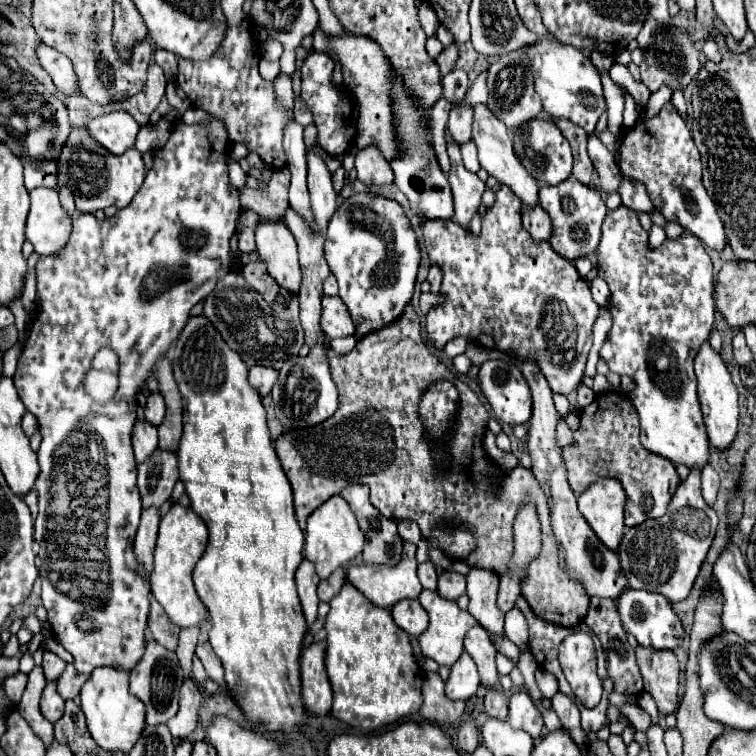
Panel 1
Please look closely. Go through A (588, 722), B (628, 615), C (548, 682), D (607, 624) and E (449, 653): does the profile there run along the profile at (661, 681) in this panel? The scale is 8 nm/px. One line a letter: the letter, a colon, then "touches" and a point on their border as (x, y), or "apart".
A: apart
B: touches (655, 648)
C: apart
D: touches (639, 669)
E: apart

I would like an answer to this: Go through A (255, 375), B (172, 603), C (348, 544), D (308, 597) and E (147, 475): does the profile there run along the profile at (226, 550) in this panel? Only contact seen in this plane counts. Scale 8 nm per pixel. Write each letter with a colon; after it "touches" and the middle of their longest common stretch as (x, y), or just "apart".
A: touches (251, 385)
B: touches (199, 559)
C: touches (304, 544)
D: touches (298, 596)
E: touches (177, 466)

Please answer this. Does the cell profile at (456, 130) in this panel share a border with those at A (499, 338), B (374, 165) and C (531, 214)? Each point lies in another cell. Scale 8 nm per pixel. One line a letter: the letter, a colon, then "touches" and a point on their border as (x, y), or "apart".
A: apart
B: apart
C: apart

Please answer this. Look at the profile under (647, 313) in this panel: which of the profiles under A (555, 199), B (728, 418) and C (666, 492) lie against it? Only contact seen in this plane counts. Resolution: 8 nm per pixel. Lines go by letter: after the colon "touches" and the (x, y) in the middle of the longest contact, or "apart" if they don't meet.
A: touches (600, 230)
B: touches (698, 396)
C: touches (639, 437)

